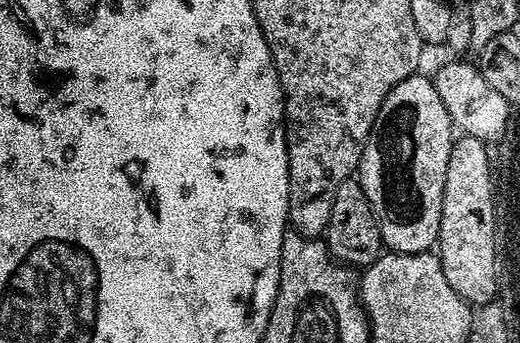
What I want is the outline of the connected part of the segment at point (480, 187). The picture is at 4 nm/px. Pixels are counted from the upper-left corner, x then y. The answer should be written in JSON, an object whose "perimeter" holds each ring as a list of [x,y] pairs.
{"perimeter":[[[461,134],[453,142],[442,197],[442,221],[438,240],[442,273],[446,273],[446,281],[450,281],[450,289],[454,289],[454,293],[458,293],[469,305],[488,299],[492,295],[493,282],[497,278],[497,271],[492,268],[492,211],[488,195],[488,190],[493,187],[493,171],[489,163],[489,148],[484,147],[487,147],[485,140],[473,135]]]}

